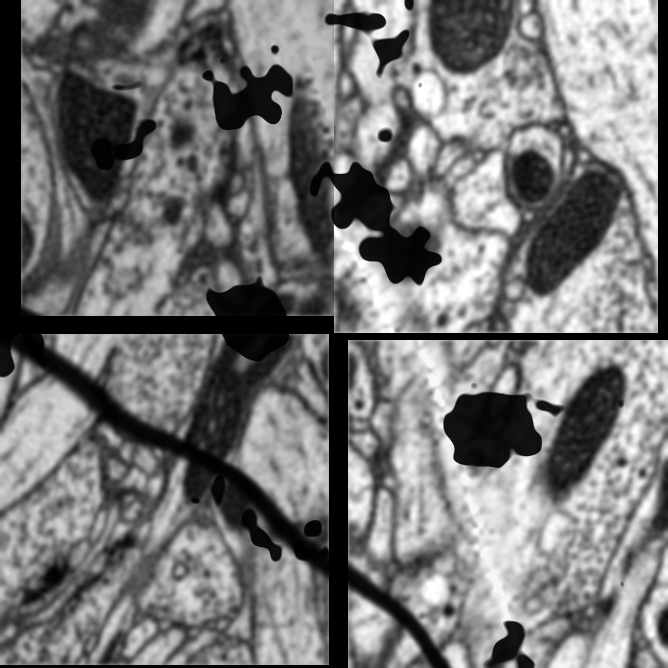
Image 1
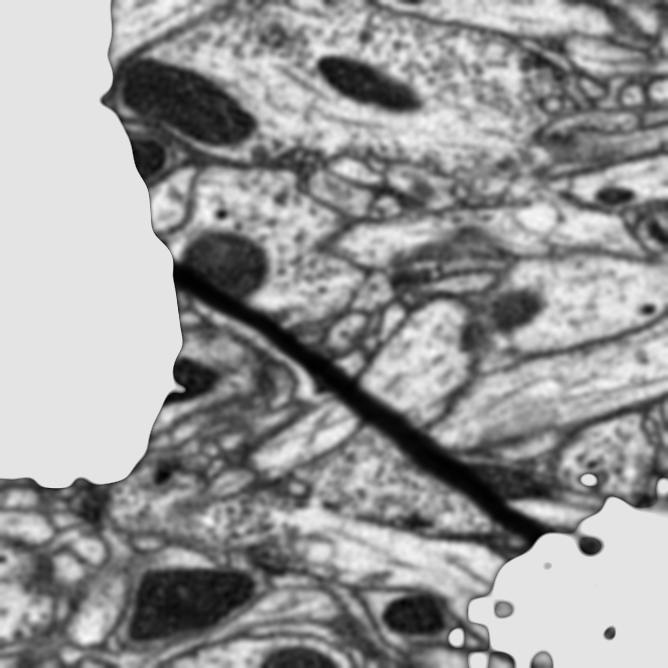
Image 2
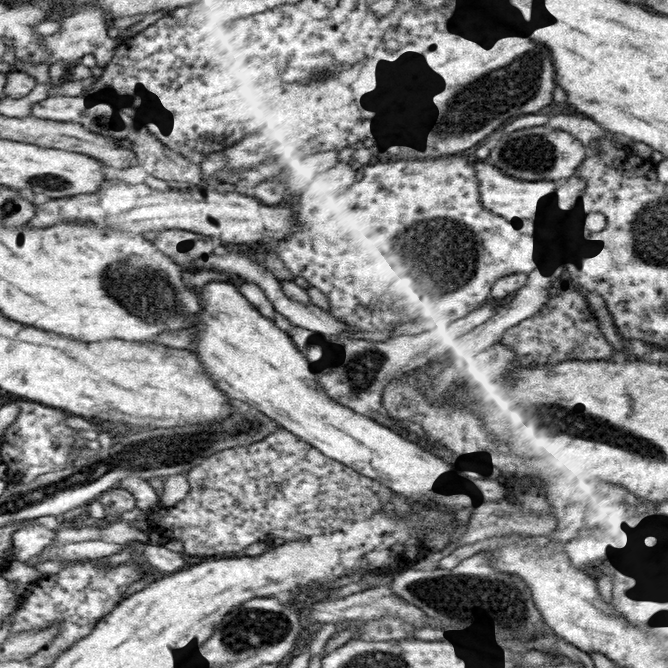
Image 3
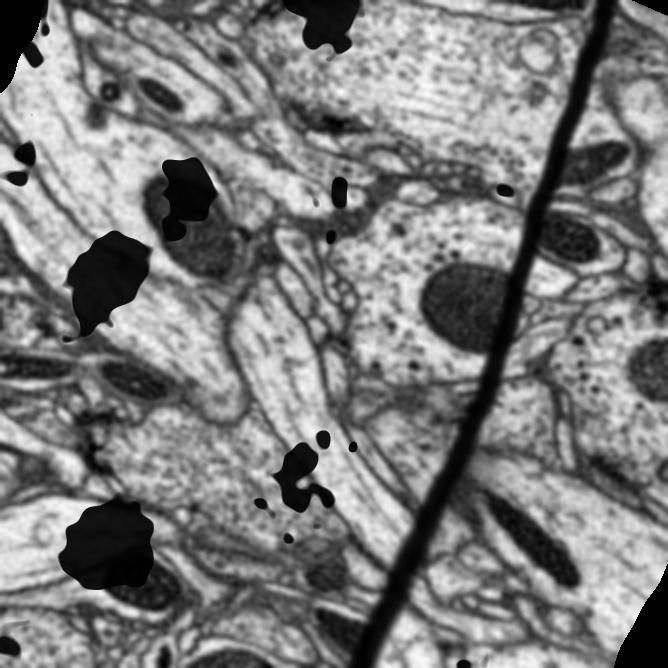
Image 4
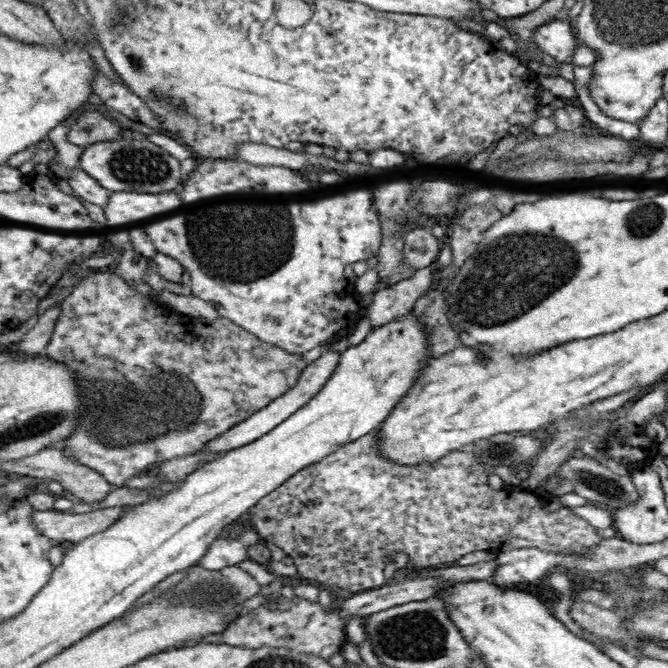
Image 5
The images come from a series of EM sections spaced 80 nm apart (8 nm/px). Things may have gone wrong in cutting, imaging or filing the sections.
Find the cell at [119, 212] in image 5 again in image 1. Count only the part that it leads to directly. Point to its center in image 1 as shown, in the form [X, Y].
[480, 204]

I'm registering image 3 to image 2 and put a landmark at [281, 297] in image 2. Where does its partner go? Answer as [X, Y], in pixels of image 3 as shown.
[368, 268]

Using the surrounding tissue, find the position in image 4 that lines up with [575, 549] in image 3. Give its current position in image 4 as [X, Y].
[431, 628]

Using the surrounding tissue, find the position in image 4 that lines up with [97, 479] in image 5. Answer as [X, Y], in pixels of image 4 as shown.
[450, 565]

